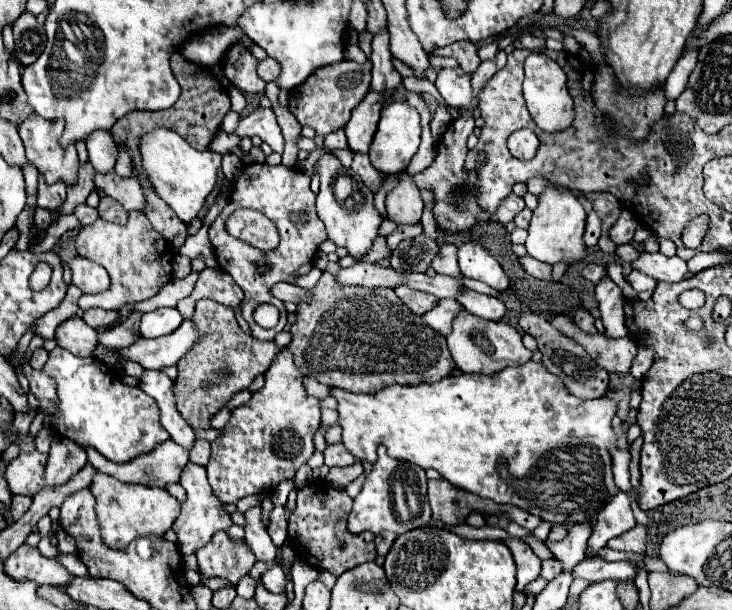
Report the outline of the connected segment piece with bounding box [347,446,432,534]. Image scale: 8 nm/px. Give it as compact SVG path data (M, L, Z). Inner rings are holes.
M379 446L377 448L377 454L379 454L379 458L377 458L377 462L373 464L373 470L371 470L371 474L365 478L365 484L363 484L363 488L361 488L361 492L357 494L357 498L353 500L353 510L351 510L351 514L349 514L349 522L347 522L347 528L349 528L349 532L353 532L353 534L361 534L361 532L373 532L373 534L379 534L379 532L383 532L383 530L389 530L389 532L393 532L393 534L405 534L405 532L409 532L409 530L415 530L415 528L419 528L419 526L425 526L427 522L432 517L431 507L429 502L427 501L427 508L429 508L429 512L425 510L425 506L421 508L421 514L409 514L409 520L399 520L397 518L397 514L395 514L395 500L393 500L393 488L391 488L391 484L393 484L393 472L397 470L397 466L399 464L403 464L403 462L399 462L399 460L395 460L395 458L391 458L391 456L387 456L387 452L385 452L385 448L383 446Z

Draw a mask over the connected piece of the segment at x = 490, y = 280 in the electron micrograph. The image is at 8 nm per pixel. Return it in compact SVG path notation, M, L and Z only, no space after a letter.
M463 242L457 250L457 258L459 258L459 270L463 276L481 280L499 292L507 290L509 286L507 274L503 272L499 262L489 252L485 252L479 244Z

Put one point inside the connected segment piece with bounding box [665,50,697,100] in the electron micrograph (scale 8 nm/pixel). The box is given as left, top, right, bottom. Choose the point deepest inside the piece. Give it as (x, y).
(675, 84)

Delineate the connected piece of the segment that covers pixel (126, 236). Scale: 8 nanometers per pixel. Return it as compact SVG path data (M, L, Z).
M129 212L129 222L125 226L111 224L105 220L97 220L91 226L83 226L75 236L75 248L77 256L101 264L111 276L109 290L101 294L83 294L80 297L78 305L84 311L87 308L119 310L125 304L149 300L173 278L173 250L167 246L163 236L153 230L151 222L141 212Z

